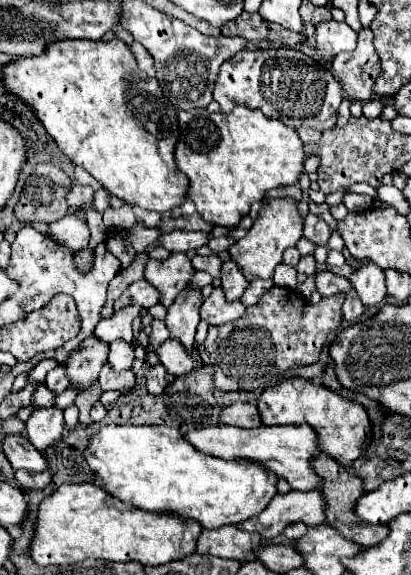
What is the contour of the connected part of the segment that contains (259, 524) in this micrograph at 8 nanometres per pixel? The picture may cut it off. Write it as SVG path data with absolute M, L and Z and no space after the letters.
M319 489L275 495L265 511L255 515L251 521L239 523L239 529L259 533L263 539L273 539L287 525L297 521L305 523L307 527L317 527L325 523L325 501Z

